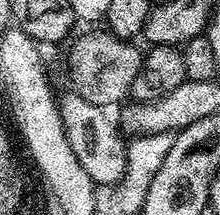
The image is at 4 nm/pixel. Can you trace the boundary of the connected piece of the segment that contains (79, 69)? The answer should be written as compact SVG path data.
M90 32L78 40L74 53L70 56L70 76L74 79L77 95L82 96L87 104L94 110L99 108L110 108L118 104L130 92L130 87L139 83L142 75L142 61L144 59L143 49L138 49L134 42L117 34L109 36L106 32Z

